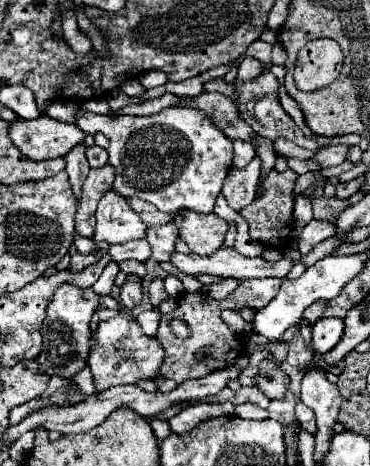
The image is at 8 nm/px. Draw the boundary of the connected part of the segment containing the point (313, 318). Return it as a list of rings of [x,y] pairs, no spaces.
[[[316,301],[314,305],[310,305],[310,307],[306,309],[304,317],[308,319],[308,323],[310,323],[310,325],[314,325],[314,323],[316,323],[316,321],[322,317],[324,309],[326,309],[326,301]]]

